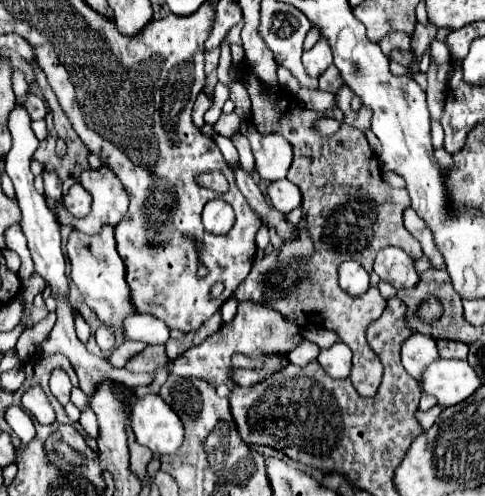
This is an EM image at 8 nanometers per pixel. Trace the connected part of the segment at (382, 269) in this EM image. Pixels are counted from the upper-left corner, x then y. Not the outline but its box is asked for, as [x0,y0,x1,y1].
[373,247,419,289]

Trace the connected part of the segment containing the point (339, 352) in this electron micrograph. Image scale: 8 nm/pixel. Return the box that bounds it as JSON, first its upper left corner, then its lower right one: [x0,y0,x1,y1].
[317,341,351,379]

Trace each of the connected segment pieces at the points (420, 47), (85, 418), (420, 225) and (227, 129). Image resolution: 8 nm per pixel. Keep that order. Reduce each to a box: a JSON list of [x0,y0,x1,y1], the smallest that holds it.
[[411,23,437,59],[79,405,99,437],[403,207,445,269],[213,113,241,137]]

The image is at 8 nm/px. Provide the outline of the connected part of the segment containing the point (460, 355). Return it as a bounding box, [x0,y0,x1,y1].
[437,341,469,359]

